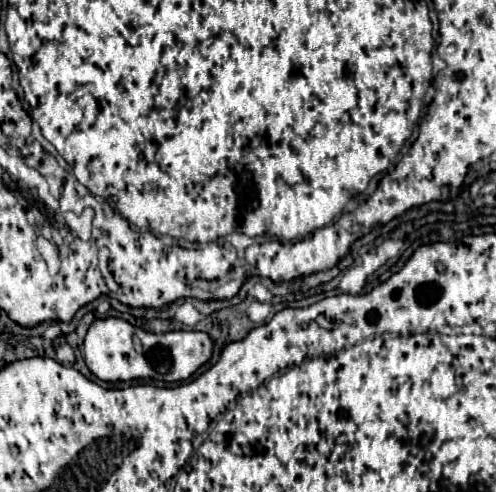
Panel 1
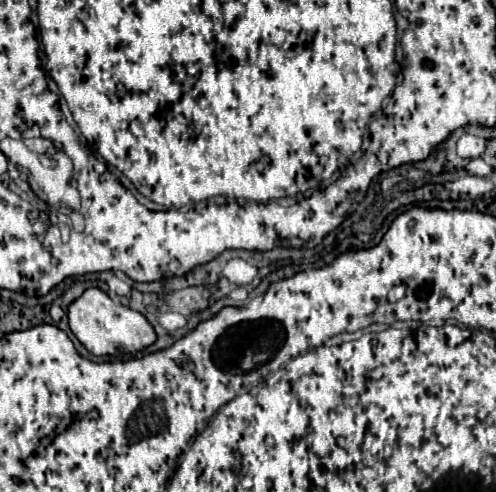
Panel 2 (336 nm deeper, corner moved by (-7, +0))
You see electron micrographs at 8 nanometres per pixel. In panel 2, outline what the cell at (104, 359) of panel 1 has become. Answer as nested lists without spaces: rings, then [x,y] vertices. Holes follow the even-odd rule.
[[[86,288],[70,306],[68,306],[68,324],[72,334],[86,346],[94,356],[108,356],[118,352],[138,352],[154,344],[156,334],[150,322],[136,310],[114,302],[100,288]]]

